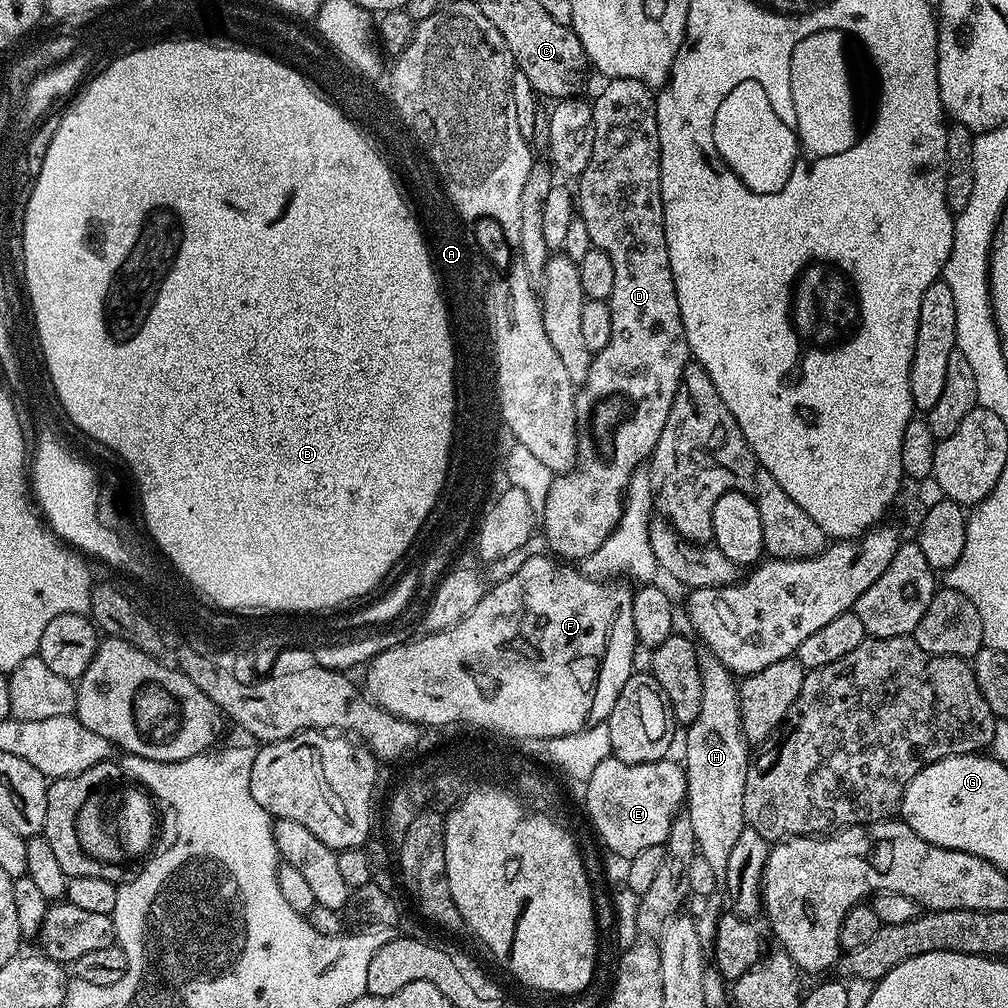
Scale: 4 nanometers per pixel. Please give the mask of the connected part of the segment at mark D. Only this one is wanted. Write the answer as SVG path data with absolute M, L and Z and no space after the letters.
M612 78L605 84L608 85L597 94L596 100L591 101L594 120L594 146L591 151L590 162L587 163L584 172L578 177L578 183L580 183L578 215L582 218L582 222L586 222L586 230L590 234L592 246L607 254L610 262L614 265L614 290L607 300L610 310L610 342L606 342L603 350L593 355L590 370L576 393L576 463L567 472L559 473L553 479L550 494L546 494L546 506L542 513L542 519L544 519L542 535L547 540L547 547L564 562L584 561L588 555L594 553L594 550L598 550L602 542L606 541L607 536L615 530L624 510L625 492L631 475L634 474L636 468L641 467L651 457L654 446L658 442L658 434L662 434L662 426L666 426L666 418L670 416L670 406L674 402L674 394L678 390L678 382L682 378L684 367L690 362L688 343L682 326L682 314L678 310L678 294L674 290L674 278L670 270L670 258L668 257L666 234L664 233L656 96L653 89L649 88L647 84L634 78Z

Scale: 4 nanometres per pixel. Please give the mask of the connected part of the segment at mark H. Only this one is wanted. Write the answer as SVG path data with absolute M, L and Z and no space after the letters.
M711 654L697 655L702 678L702 706L698 718L687 725L684 736L684 773L688 779L686 814L694 826L698 855L710 862L718 874L726 870L726 858L738 842L738 834L746 827L744 795L746 770L750 763L749 741L744 738L740 721L740 693L733 673Z

